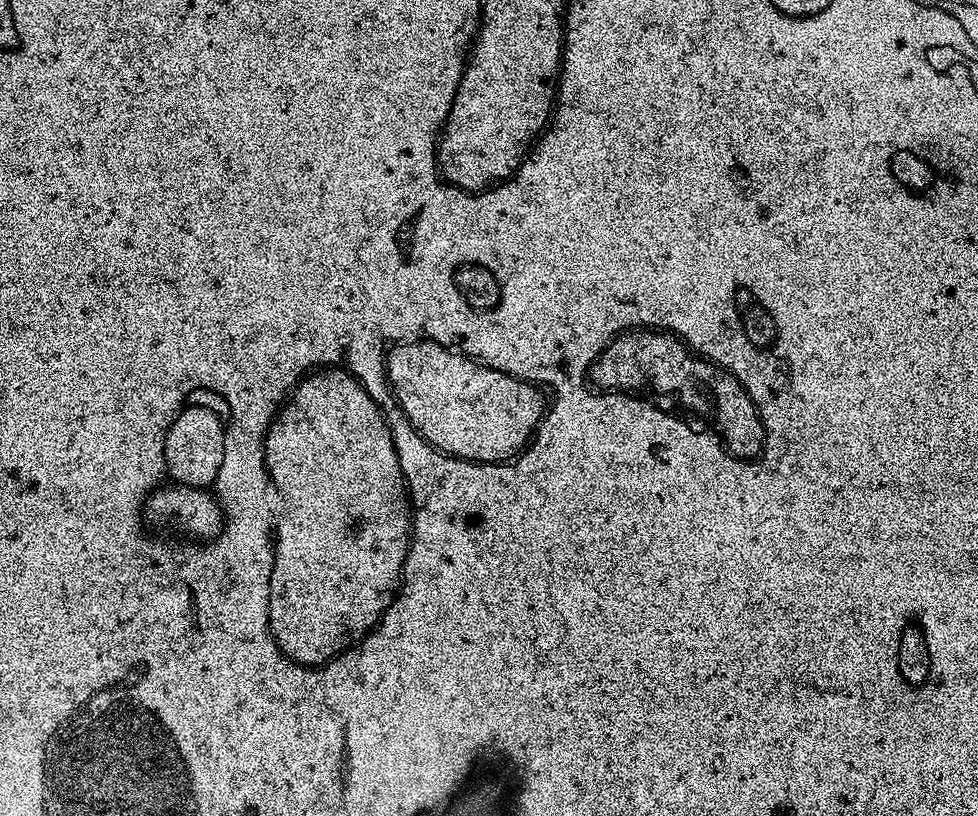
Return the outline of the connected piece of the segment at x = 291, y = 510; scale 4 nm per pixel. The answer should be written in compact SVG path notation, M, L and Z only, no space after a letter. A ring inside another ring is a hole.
M328 366L323 370L313 371L311 374L303 377L300 383L292 389L288 399L284 401L280 411L277 412L275 420L273 420L272 425L268 428L268 433L264 435L264 444L259 449L259 471L253 472L252 476L249 476L245 483L250 486L258 486L259 484L260 486L256 492L248 489L251 487L245 486L240 477L233 477L231 485L228 486L228 500L236 500L236 504L252 504L252 508L264 508L264 516L268 516L268 556L272 556L272 564L268 564L268 596L264 596L264 604L267 608L268 626L271 630L273 643L279 646L285 657L294 661L296 664L303 664L305 667L317 667L323 663L327 663L333 656L339 655L342 650L342 643L340 644L340 608L352 608L355 606L356 580L360 583L361 606L366 611L373 612L373 617L378 618L384 613L386 601L395 593L400 582L400 573L404 570L404 559L408 553L408 542L412 538L412 510L408 490L404 483L402 466L398 462L398 454L392 441L392 432L388 428L388 422L385 420L383 412L381 412L380 408L374 402L374 398L370 398L368 391L352 377L350 372L345 372L344 369L335 366Z

